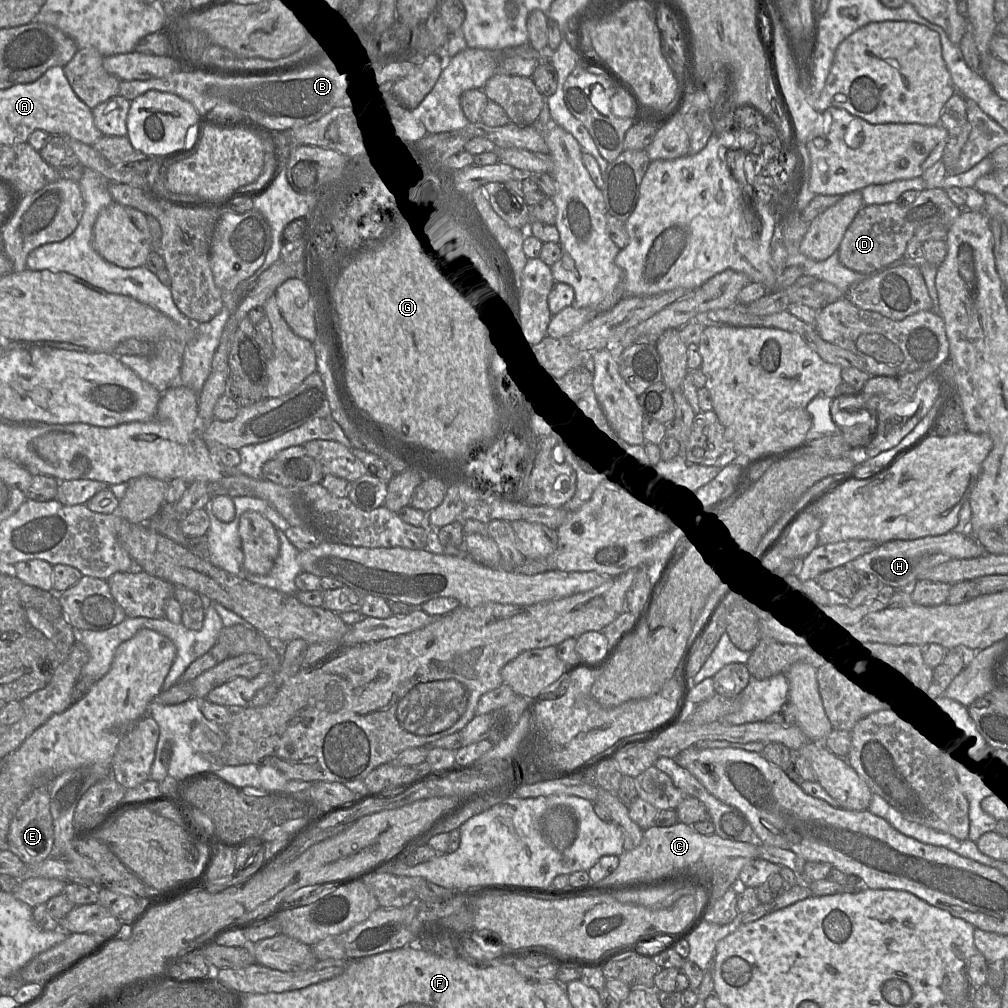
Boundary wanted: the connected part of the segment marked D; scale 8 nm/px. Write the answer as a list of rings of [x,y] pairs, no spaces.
[[[941,188],[920,191],[915,201],[907,206],[897,202],[864,205],[843,236],[837,251],[839,260],[852,271],[871,275],[905,257],[907,244],[920,226],[941,224],[948,229],[961,212],[962,208],[956,206]]]

